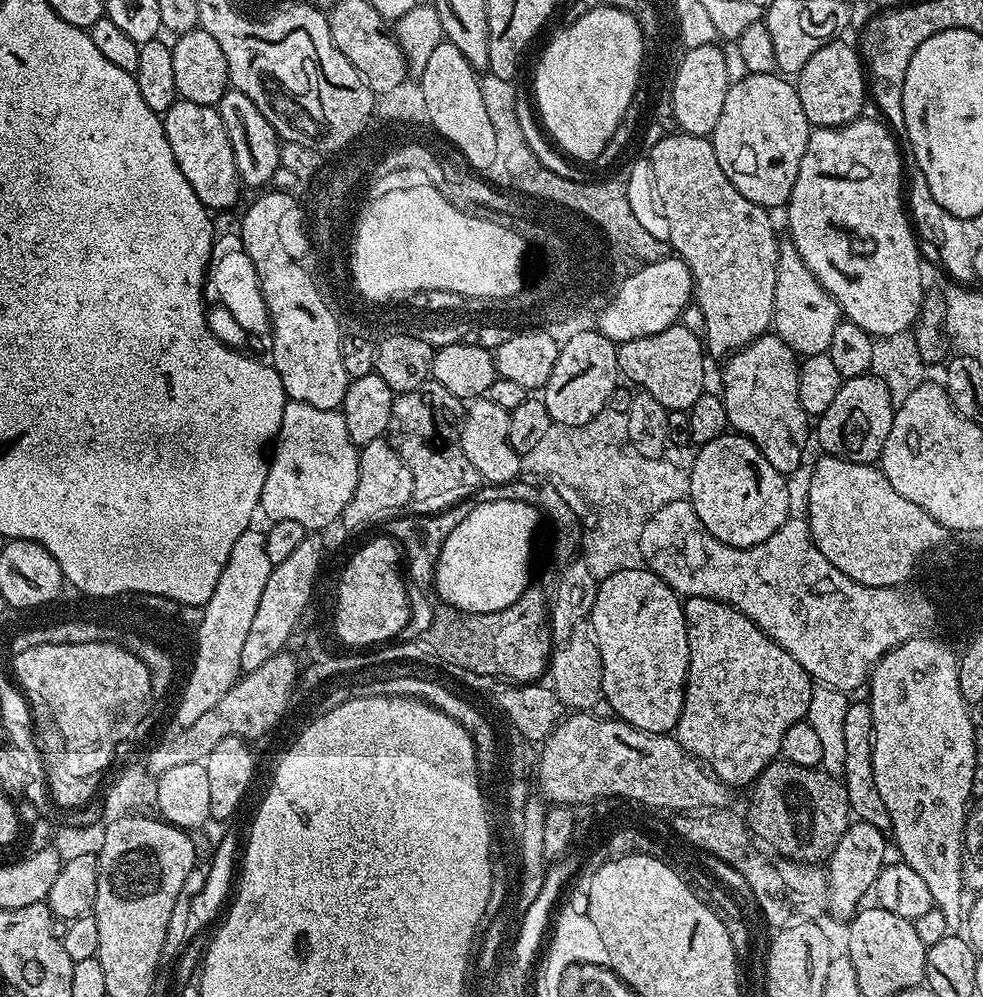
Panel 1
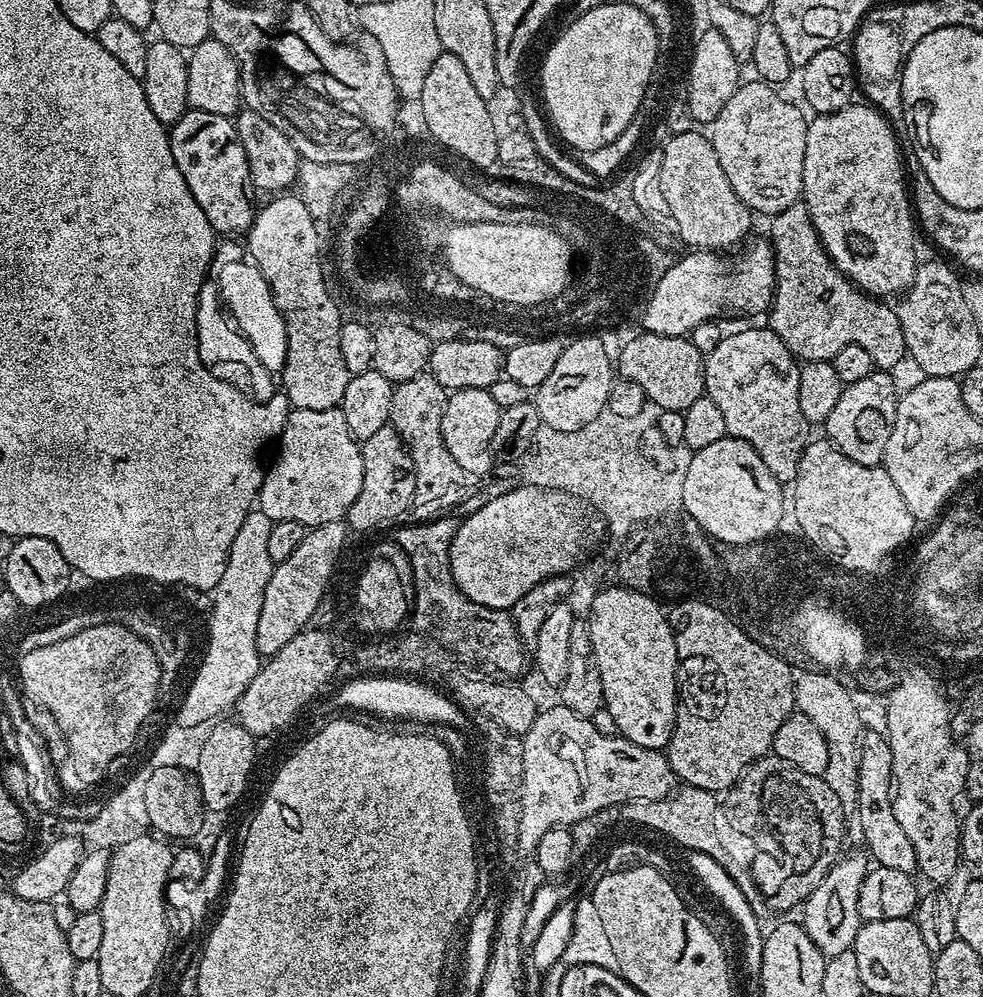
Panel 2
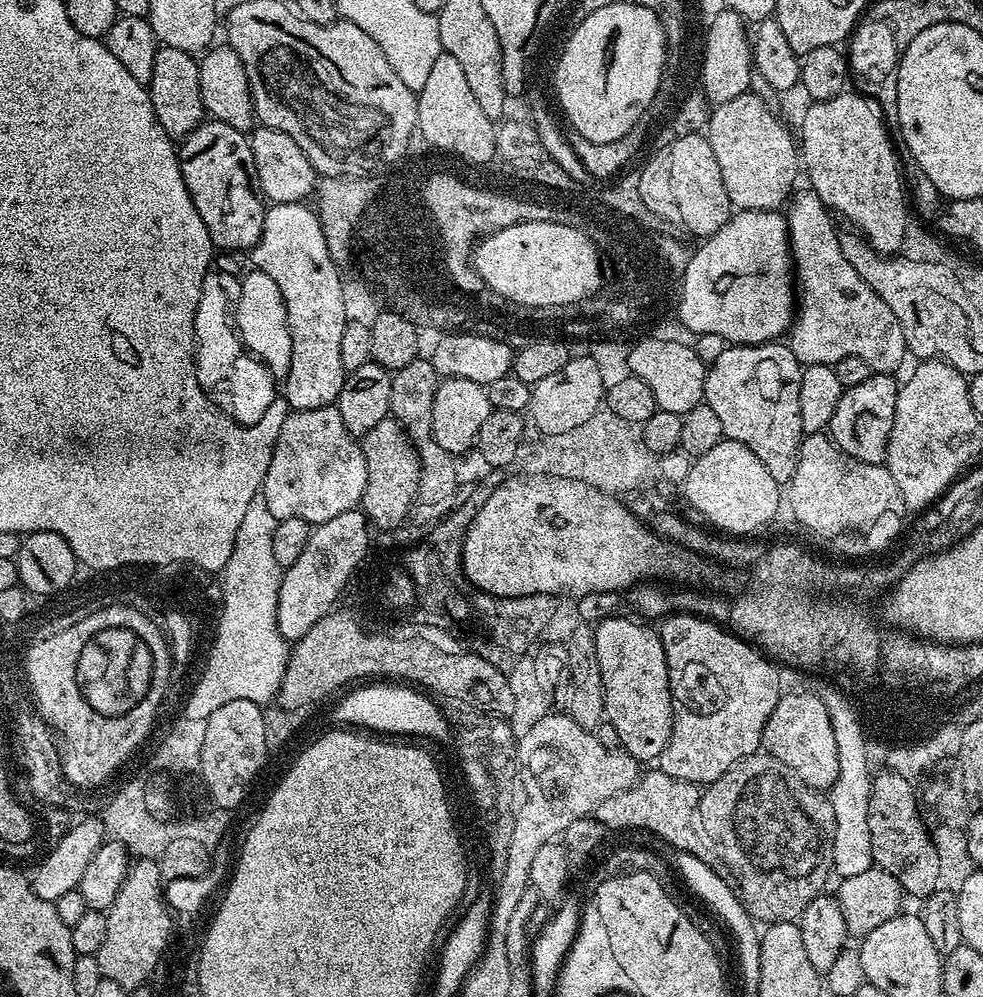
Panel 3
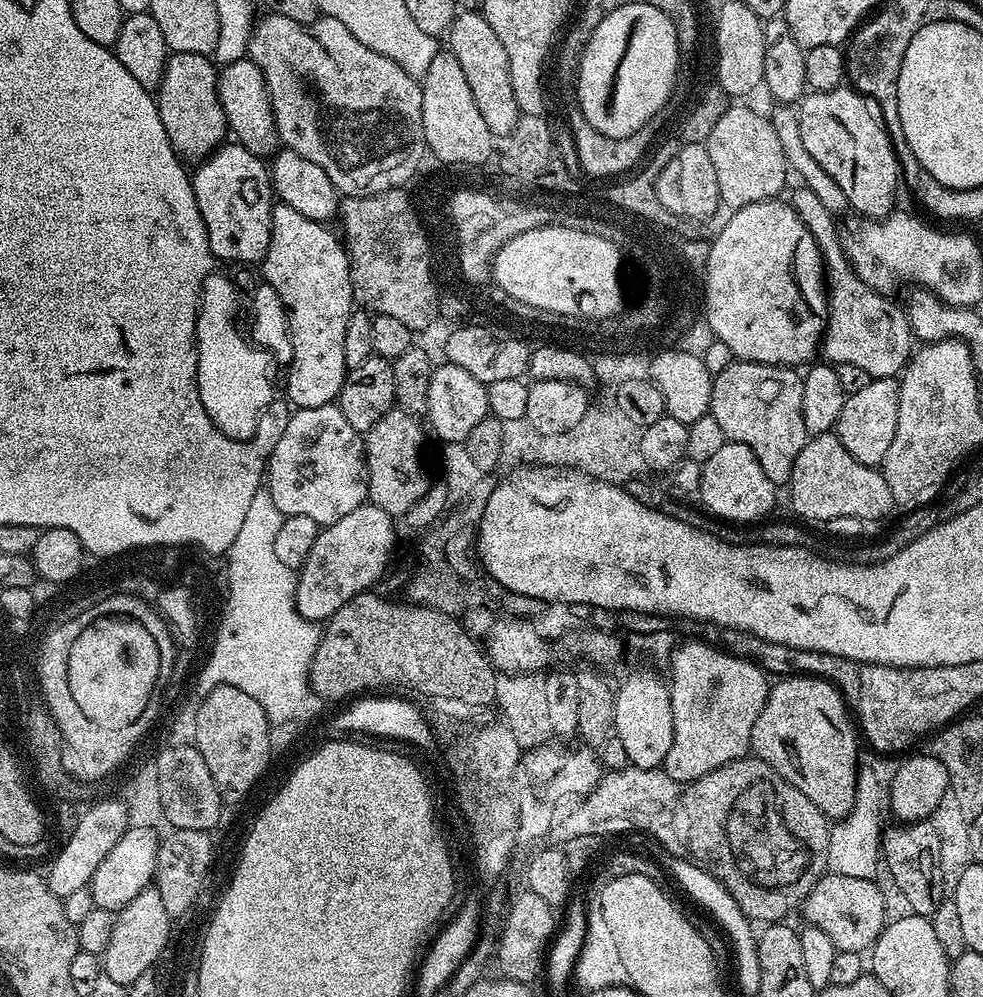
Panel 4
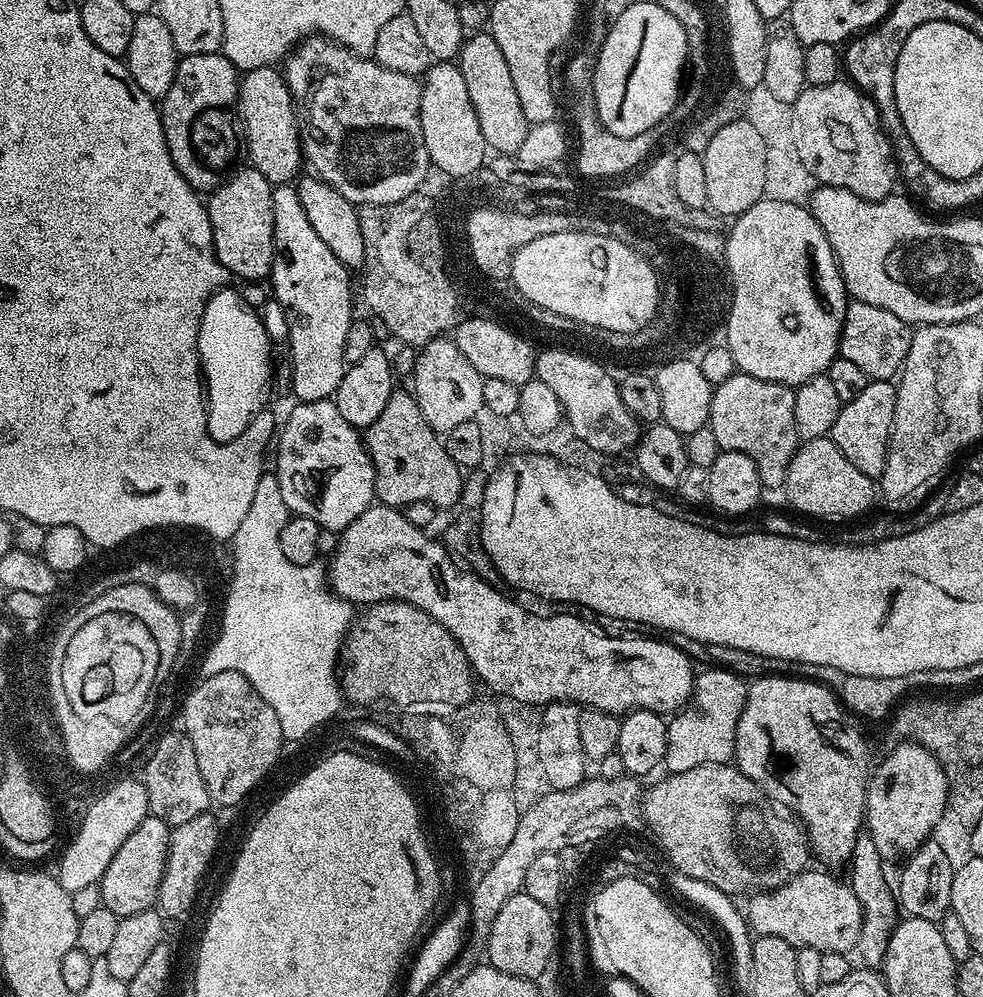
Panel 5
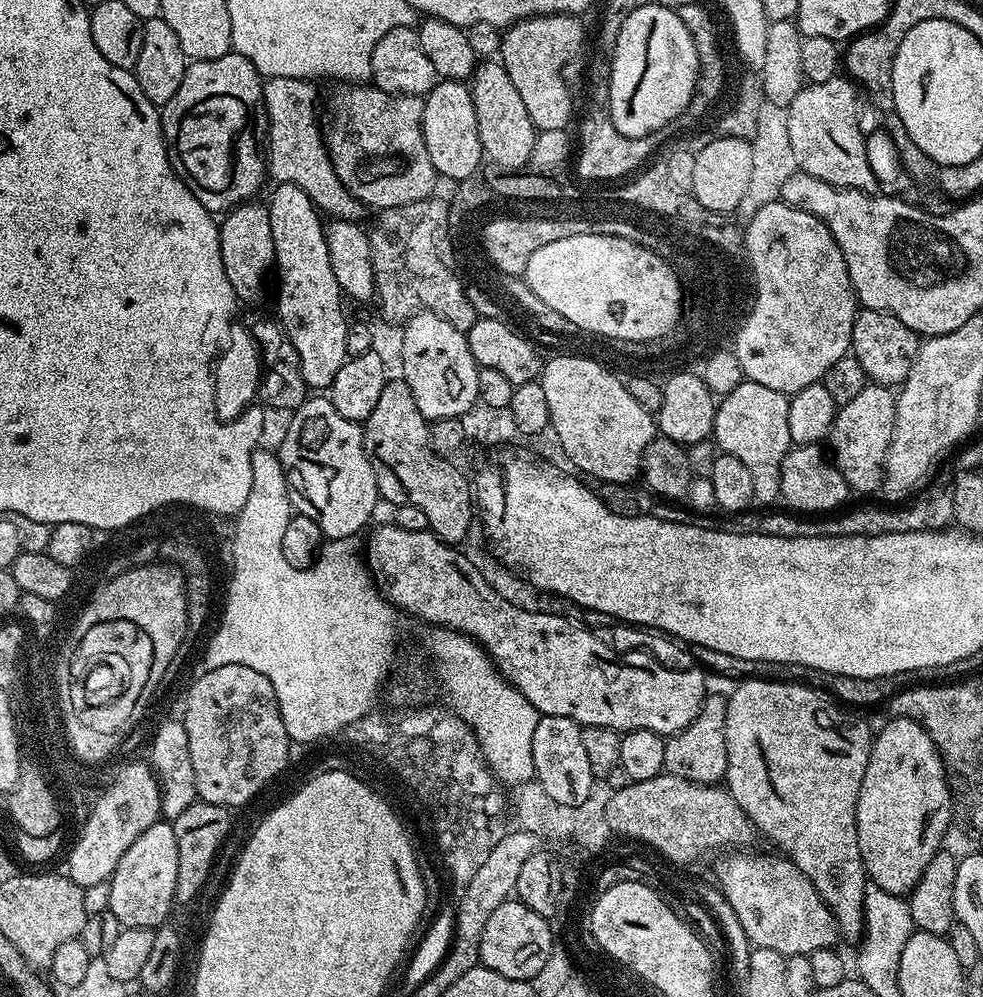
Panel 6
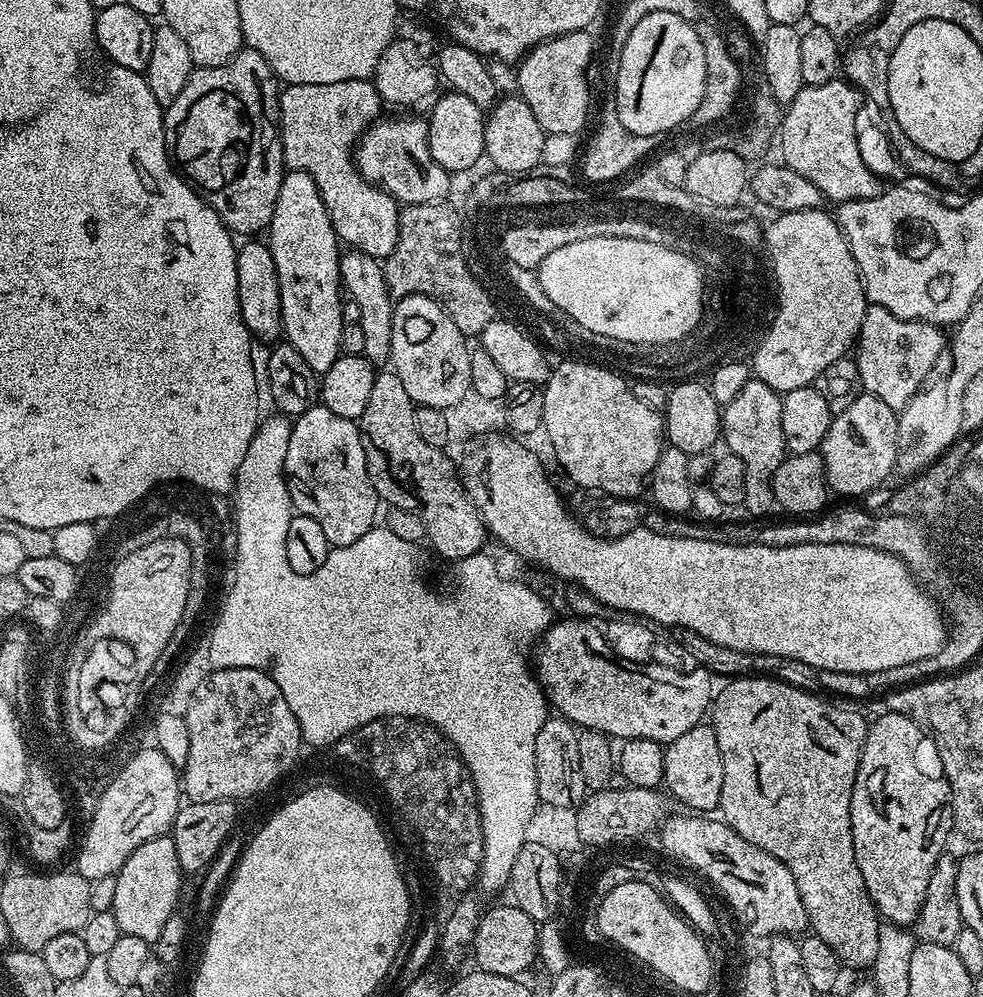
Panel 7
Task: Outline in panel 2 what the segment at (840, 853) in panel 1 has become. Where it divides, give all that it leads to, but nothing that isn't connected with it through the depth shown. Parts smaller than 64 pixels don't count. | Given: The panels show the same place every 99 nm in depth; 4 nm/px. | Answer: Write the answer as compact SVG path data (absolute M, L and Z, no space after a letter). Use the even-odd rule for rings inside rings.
M841 855L803 903L804 929L806 934L810 934L810 942L818 946L818 950L825 958L834 954L842 954L842 950L855 945L856 935L862 923L858 910L858 890L862 890L862 882L867 878L869 871L870 860L867 855Z

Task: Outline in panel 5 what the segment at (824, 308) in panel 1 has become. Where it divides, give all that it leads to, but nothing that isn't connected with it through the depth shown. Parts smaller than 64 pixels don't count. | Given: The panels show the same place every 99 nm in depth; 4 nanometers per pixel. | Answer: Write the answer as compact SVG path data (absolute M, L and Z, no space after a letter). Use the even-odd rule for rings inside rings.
M853 299L844 315L844 329L840 332L839 355L856 363L872 380L892 380L904 366L910 350L913 329L902 318L894 318L890 310L870 306Z

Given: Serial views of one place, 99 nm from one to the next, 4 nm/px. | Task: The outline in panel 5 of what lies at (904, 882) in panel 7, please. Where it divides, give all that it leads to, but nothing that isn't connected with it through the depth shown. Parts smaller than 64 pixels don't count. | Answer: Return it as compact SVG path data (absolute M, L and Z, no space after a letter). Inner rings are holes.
M900 742L871 773L864 807L866 832L878 848L881 860L899 861L911 856L930 839L944 812L946 816L947 808L948 779L936 755L919 742Z

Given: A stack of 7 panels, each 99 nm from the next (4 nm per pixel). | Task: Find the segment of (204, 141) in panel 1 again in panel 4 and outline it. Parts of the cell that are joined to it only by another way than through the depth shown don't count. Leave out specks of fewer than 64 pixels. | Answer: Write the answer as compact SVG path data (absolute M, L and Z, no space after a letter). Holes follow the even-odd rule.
M225 142L199 165L197 172L191 173L190 179L194 198L198 202L198 210L202 214L202 222L208 231L208 241L213 257L220 260L237 260L240 264L259 265L263 261L272 237L272 209L274 193L272 177L265 161L259 156L250 154L242 145Z

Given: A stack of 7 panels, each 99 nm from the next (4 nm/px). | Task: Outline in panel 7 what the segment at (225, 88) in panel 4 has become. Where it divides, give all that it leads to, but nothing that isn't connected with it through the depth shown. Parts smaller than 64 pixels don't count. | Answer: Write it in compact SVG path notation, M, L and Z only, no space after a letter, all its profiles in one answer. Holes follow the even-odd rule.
M371 79L330 82L329 84L290 84L280 94L280 141L285 165L297 172L310 174L330 214L337 241L349 249L387 258L399 240L400 211L398 202L383 187L371 184L356 169L354 149L370 122L381 115L382 101Z

